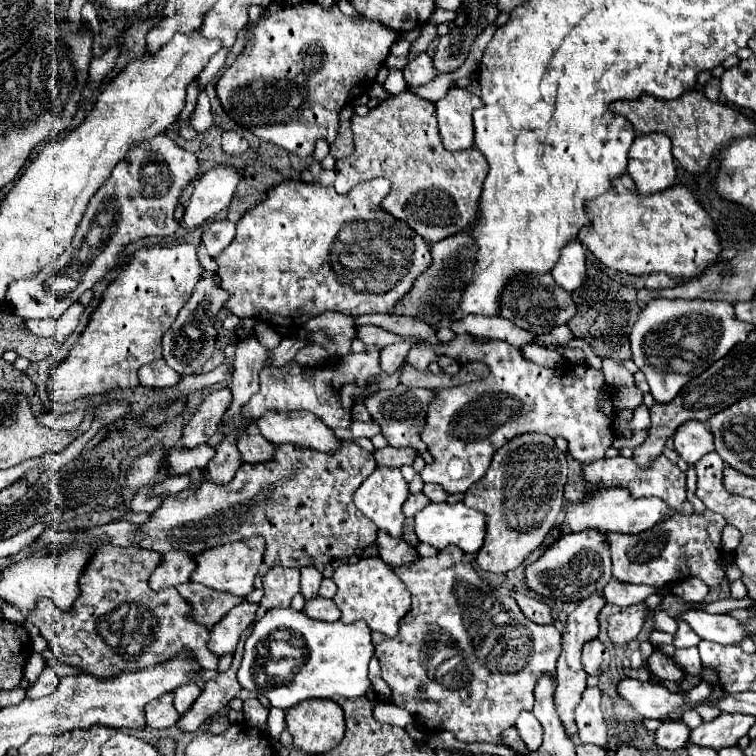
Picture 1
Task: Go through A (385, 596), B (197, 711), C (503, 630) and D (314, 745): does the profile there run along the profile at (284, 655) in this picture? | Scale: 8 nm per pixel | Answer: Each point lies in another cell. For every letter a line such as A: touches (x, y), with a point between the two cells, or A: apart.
A: touches (356, 621)
B: touches (240, 664)
C: touches (372, 643)
D: touches (311, 699)

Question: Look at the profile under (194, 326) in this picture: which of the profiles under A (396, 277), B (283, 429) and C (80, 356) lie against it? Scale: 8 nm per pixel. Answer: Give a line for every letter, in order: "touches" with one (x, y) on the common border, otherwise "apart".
A: touches (228, 292)
B: apart
C: touches (185, 302)

